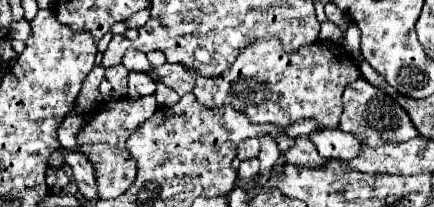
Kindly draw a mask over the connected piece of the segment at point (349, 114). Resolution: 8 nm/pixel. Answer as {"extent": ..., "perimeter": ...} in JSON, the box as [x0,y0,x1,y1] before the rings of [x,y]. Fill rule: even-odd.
{"extent":[340,77,418,147],"perimeter":[[[362,77],[346,87],[342,101],[344,101],[344,113],[340,117],[340,129],[354,133],[368,147],[378,147],[386,141],[400,143],[400,141],[408,141],[418,135],[418,131],[416,131],[414,123],[410,123],[410,117],[406,115],[406,111],[396,101],[392,101],[392,97],[388,97],[382,89],[370,85]]]}

